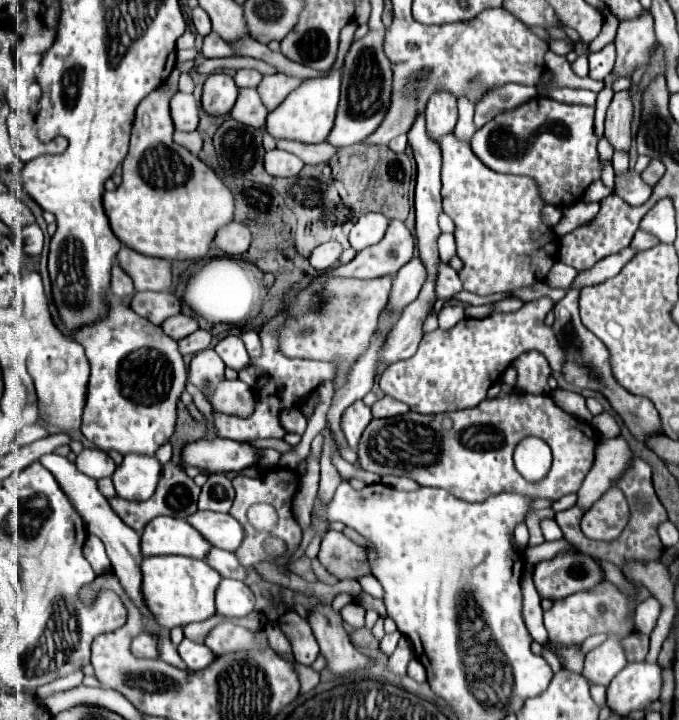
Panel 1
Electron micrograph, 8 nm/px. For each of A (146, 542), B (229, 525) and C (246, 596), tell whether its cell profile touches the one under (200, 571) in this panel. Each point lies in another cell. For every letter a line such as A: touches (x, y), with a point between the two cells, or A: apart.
A: touches (174, 554)
B: apart
C: touches (214, 596)

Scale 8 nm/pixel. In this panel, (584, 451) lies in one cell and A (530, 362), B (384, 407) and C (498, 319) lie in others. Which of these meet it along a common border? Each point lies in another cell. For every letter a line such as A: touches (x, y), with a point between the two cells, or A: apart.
A: touches (532, 393)
B: touches (391, 416)
C: touches (447, 411)

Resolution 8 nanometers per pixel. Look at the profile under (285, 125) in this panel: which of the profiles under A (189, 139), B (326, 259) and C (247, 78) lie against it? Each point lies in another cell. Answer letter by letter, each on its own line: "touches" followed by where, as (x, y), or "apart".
A: apart
B: apart
C: apart

